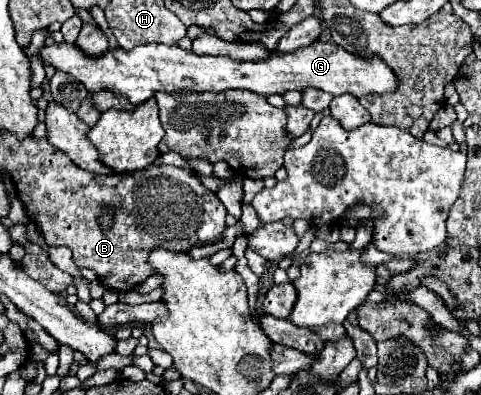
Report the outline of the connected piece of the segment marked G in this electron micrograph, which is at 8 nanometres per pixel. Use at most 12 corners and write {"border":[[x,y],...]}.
{"border":[[314,42],[238,62],[146,44],[40,52],[90,92],[132,104],[154,92],[256,94],[318,88],[382,94],[400,86],[378,56]]}

